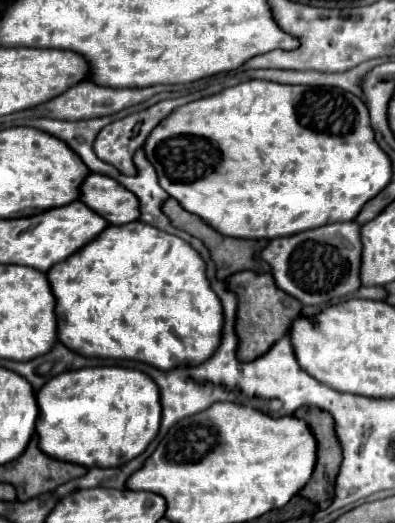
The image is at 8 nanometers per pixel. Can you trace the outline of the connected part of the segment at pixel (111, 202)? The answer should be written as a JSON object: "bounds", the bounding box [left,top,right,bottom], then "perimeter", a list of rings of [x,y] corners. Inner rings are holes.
{"bounds":[80,172,138,224],"perimeter":[[[90,172],[80,186],[80,200],[110,224],[138,220],[138,198],[108,176]]]}

